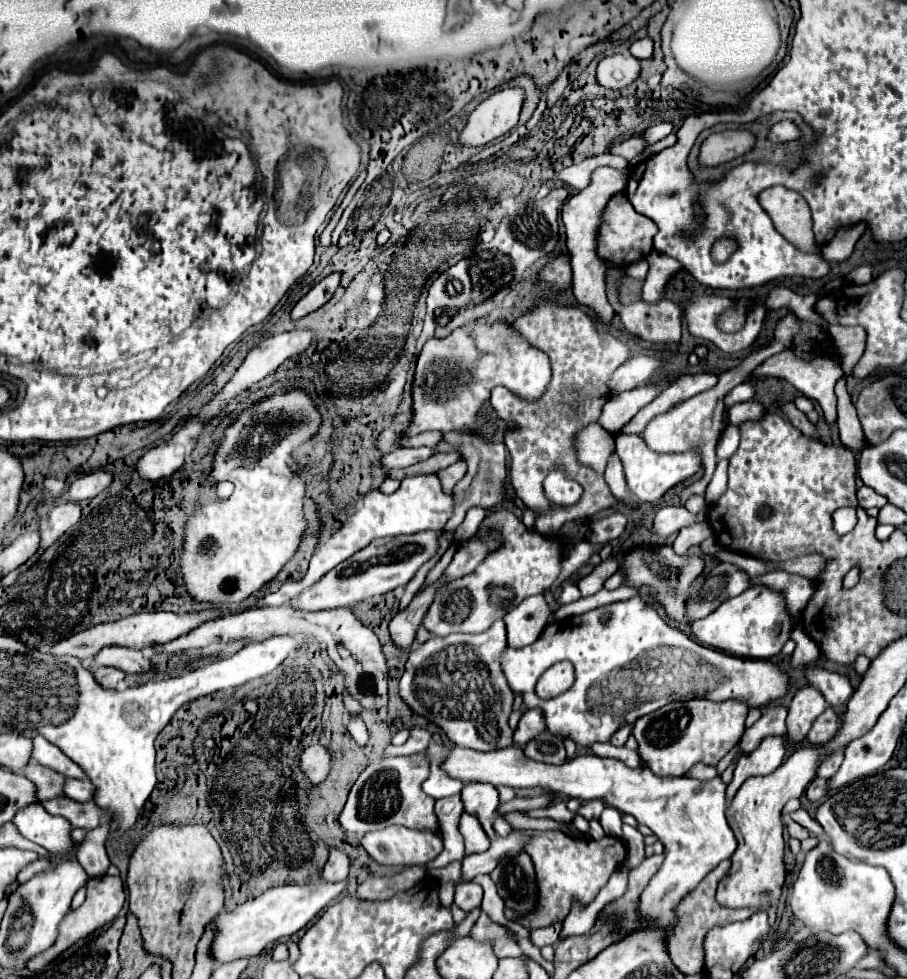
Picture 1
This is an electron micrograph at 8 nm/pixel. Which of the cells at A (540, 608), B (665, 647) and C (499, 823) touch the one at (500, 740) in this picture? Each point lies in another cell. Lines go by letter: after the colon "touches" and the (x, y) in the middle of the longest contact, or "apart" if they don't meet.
A: touches (505, 632)
B: touches (504, 673)
C: apart

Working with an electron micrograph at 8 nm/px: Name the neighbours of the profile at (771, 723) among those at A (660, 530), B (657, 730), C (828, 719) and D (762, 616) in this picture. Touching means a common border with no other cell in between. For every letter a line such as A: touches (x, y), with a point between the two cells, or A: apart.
A: apart
B: touches (742, 734)
C: apart
D: apart

